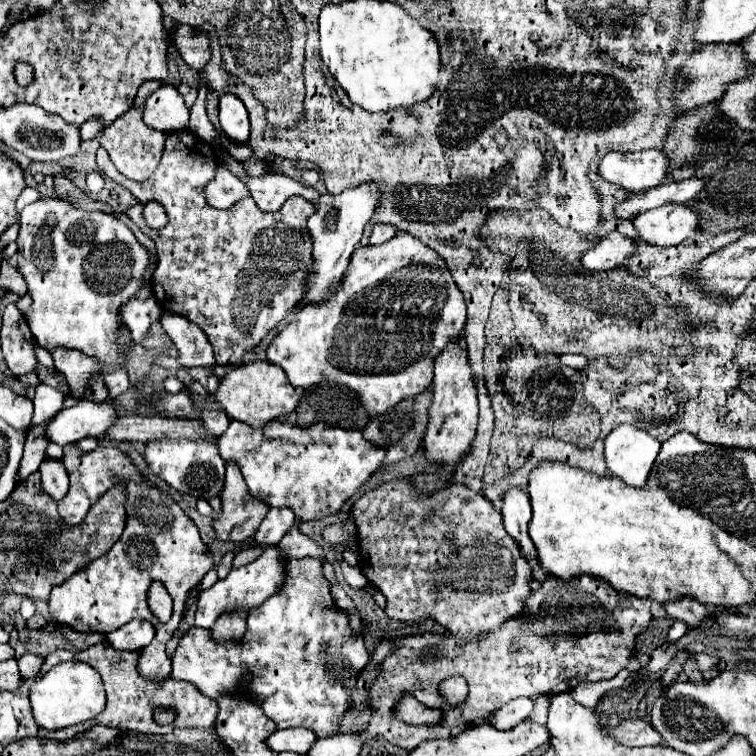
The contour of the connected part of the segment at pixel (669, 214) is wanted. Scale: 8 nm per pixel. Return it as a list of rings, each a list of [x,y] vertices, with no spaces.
[[[666,203],[634,219],[638,237],[654,245],[676,245],[700,229],[700,211],[692,203]]]

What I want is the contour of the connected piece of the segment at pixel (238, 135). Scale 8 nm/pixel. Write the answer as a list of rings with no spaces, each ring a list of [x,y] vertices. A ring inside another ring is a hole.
[[[226,93],[220,97],[220,127],[232,141],[236,143],[248,141],[248,129],[250,129],[248,111],[244,103],[236,99],[236,95]]]

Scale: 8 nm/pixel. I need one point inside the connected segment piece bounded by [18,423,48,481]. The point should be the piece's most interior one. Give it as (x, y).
(36, 441)

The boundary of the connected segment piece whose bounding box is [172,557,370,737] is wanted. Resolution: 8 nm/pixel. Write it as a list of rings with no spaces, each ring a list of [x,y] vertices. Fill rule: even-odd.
[[[304,557],[286,561],[284,585],[260,607],[250,609],[248,629],[240,641],[218,643],[212,639],[210,629],[200,627],[192,627],[184,637],[180,637],[172,657],[172,677],[196,685],[198,691],[210,699],[236,695],[254,701],[262,707],[264,715],[276,723],[276,729],[304,727],[314,731],[316,737],[332,737],[340,733],[340,721],[344,715],[354,711],[352,689],[356,687],[358,675],[368,665],[368,659],[364,635],[352,631],[346,613],[332,603],[328,581],[320,571],[320,561]],[[246,675],[250,675],[250,681],[242,687]]]

